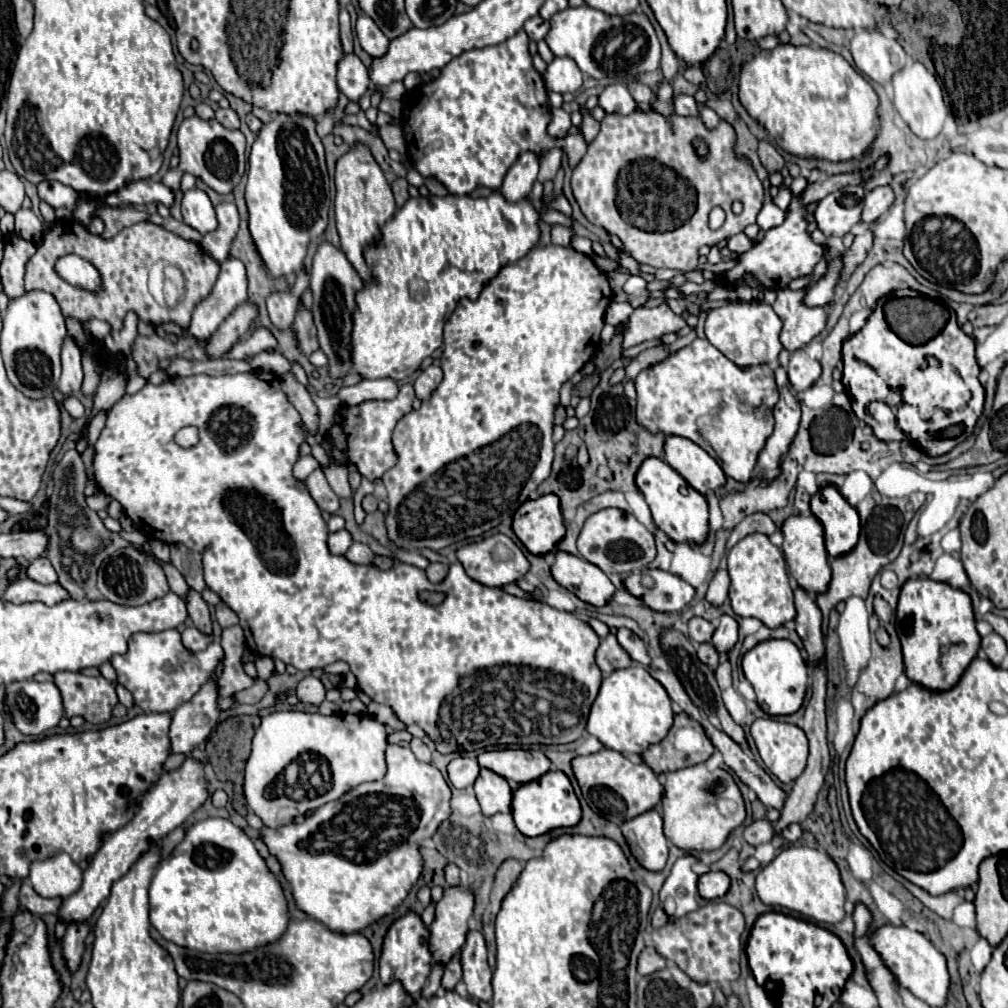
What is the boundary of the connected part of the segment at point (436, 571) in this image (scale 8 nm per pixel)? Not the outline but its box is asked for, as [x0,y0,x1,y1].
[427,562,449,584]

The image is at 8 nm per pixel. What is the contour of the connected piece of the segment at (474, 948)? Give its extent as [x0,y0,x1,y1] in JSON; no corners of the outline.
[461,930,493,1002]

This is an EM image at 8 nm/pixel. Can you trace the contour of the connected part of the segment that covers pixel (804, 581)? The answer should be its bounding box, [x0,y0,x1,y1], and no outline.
[783,516,831,592]

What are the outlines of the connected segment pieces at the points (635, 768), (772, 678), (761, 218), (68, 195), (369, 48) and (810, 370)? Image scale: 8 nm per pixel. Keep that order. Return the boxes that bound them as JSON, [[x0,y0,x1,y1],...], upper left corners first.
[[573,750,663,824],[743,640,809,716],[757,194,785,232],[37,180,77,208],[355,14,389,58],[787,348,821,392]]

